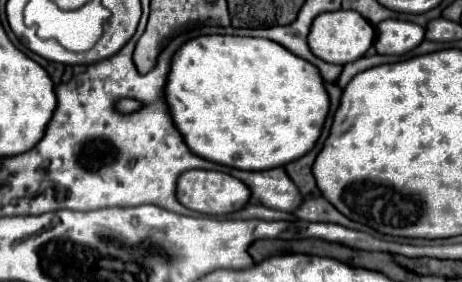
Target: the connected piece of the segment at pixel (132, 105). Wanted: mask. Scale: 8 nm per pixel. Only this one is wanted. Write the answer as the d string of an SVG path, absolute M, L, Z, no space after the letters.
M119 99L119 101L115 103L115 109L117 109L119 113L127 115L127 113L139 111L139 109L141 109L141 103L139 103L137 99Z

